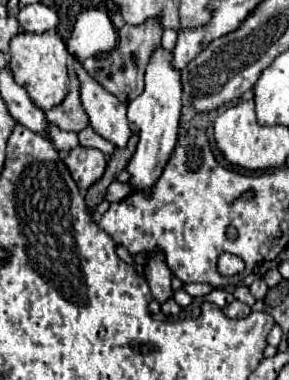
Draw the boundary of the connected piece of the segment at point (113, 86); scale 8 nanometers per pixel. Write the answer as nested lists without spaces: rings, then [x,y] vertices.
[[[144,21],[144,25],[124,25],[122,29],[118,29],[118,45],[98,57],[90,57],[84,61],[84,69],[86,73],[96,79],[108,93],[116,95],[122,103],[130,103],[132,99],[136,99],[142,89],[144,89],[144,71],[146,71],[146,63],[154,51],[154,47],[160,43],[160,37],[164,33],[164,27],[160,25],[160,21]]]

